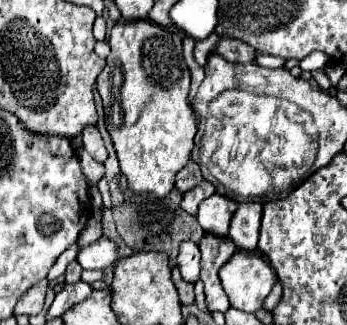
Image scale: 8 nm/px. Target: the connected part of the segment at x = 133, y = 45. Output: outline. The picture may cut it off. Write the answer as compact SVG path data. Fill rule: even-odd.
M151 20L117 22L109 34L109 46L111 54L107 56L105 70L97 78L97 90L105 106L105 126L113 138L121 170L133 192L165 196L175 186L175 174L187 164L197 132L195 116L187 102L189 68L181 52L181 34L175 28L169 30Z

